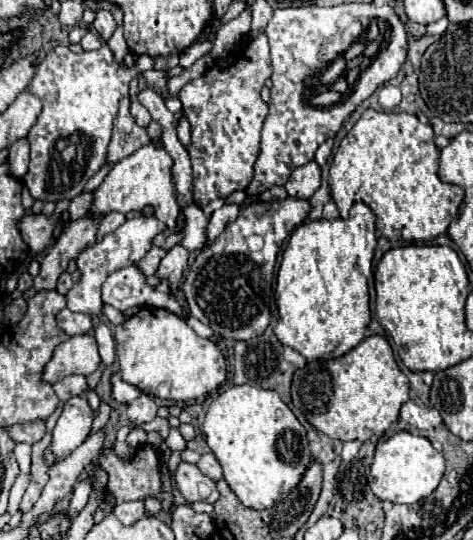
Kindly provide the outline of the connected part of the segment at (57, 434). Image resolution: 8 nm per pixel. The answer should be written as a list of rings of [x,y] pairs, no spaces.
[[[72,397],[64,403],[64,411],[52,431],[50,449],[58,459],[70,455],[84,443],[92,427],[92,411],[86,397]]]

